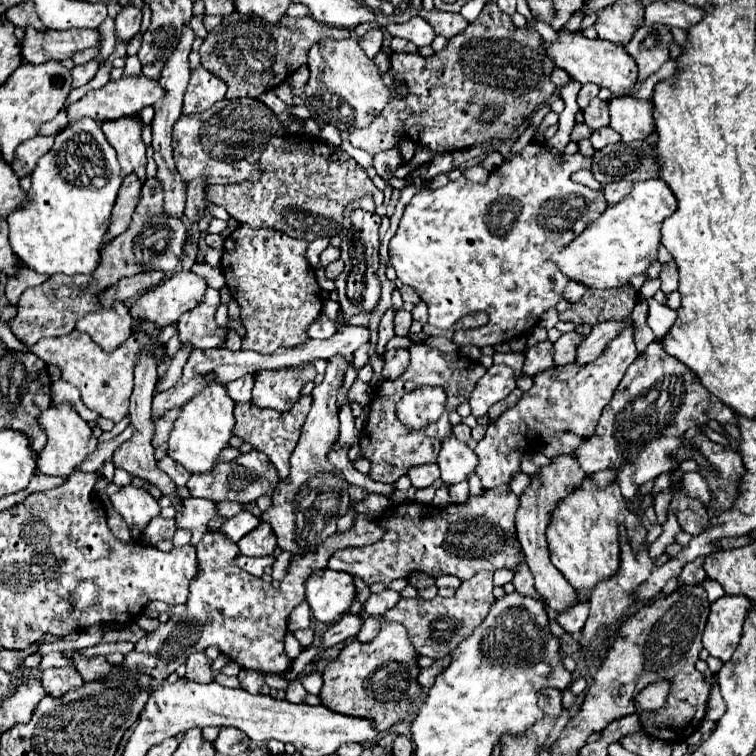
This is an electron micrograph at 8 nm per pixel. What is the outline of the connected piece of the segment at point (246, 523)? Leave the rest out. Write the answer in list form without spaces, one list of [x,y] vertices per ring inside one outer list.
[[[239,512],[239,514],[235,514],[233,518],[229,518],[229,520],[223,524],[221,532],[223,532],[229,540],[239,542],[247,532],[255,530],[257,524],[259,524],[259,518],[257,518],[257,516],[253,516],[251,512]]]

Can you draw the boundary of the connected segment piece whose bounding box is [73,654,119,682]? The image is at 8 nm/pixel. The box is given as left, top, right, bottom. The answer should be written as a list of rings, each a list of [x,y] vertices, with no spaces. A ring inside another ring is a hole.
[[[75,654],[73,656],[73,664],[79,670],[79,674],[83,674],[85,682],[93,682],[93,678],[101,678],[103,674],[107,674],[107,670],[119,670],[119,666],[111,666],[105,656],[93,656],[93,658],[85,658]]]

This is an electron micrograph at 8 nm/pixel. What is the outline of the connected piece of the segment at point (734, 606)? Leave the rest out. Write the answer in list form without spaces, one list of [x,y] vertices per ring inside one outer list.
[[[723,596],[713,602],[703,632],[703,648],[721,662],[727,662],[739,644],[741,626],[749,610],[751,602],[743,596]]]

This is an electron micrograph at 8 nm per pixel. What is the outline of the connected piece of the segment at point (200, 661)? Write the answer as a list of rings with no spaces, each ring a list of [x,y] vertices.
[[[191,654],[191,658],[187,658],[185,664],[187,664],[187,672],[185,672],[187,680],[201,682],[201,684],[209,684],[213,680],[211,664],[205,654]]]

